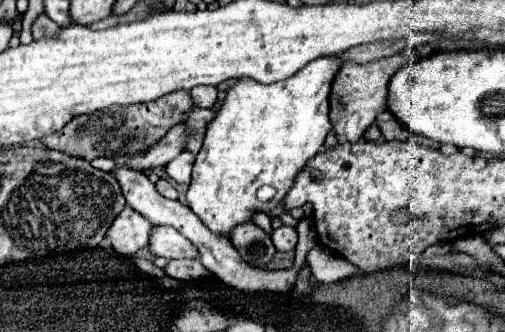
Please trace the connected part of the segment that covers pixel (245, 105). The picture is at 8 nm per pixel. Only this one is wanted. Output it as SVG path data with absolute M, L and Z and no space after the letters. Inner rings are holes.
M323 56L309 62L305 68L301 68L287 80L273 84L259 84L257 80L251 78L239 78L237 84L227 90L223 106L217 110L215 118L207 124L205 146L197 154L193 166L193 180L187 192L189 208L201 218L201 222L209 230L227 236L231 228L235 228L241 222L247 222L253 212L265 212L271 218L285 212L281 200L287 188L293 186L297 172L307 164L307 160L323 150L325 136L331 130L329 92L341 64L343 60L339 60L339 56L331 58ZM265 184L273 186L277 192L269 202L259 202L255 194Z

